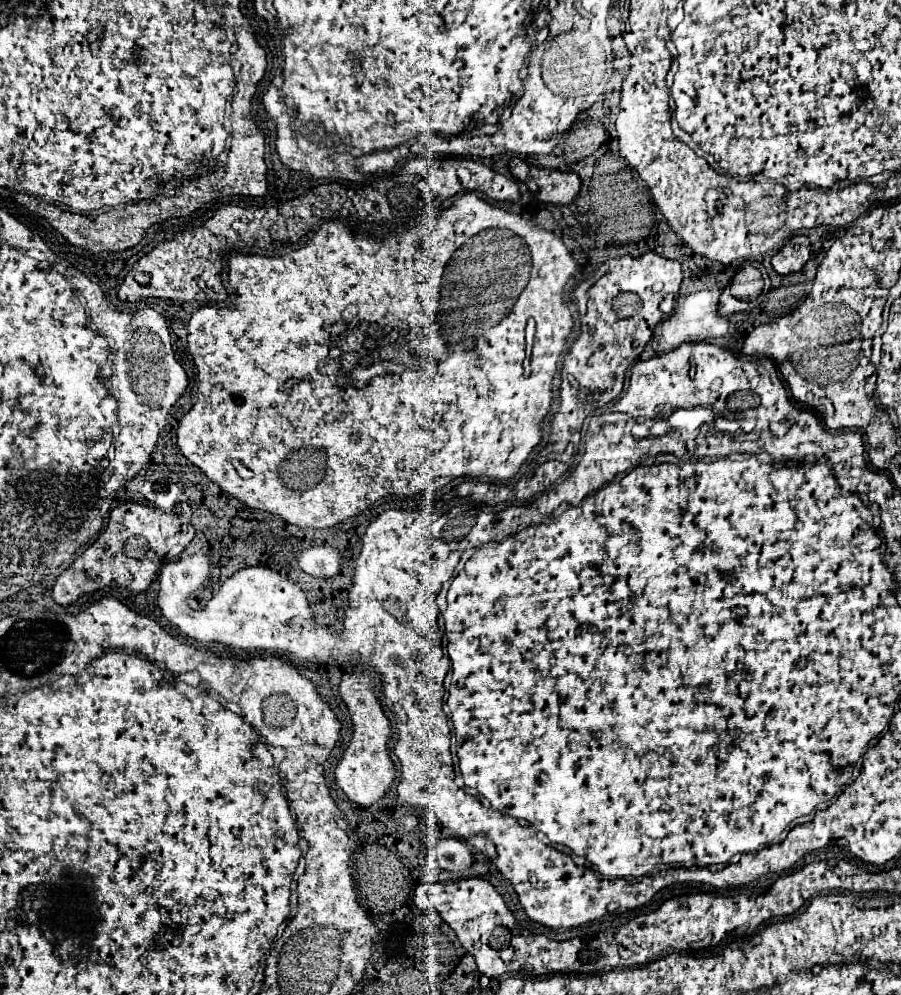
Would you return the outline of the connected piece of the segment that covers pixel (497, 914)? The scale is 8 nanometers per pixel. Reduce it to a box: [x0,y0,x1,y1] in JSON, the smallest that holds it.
[414,878,522,978]

